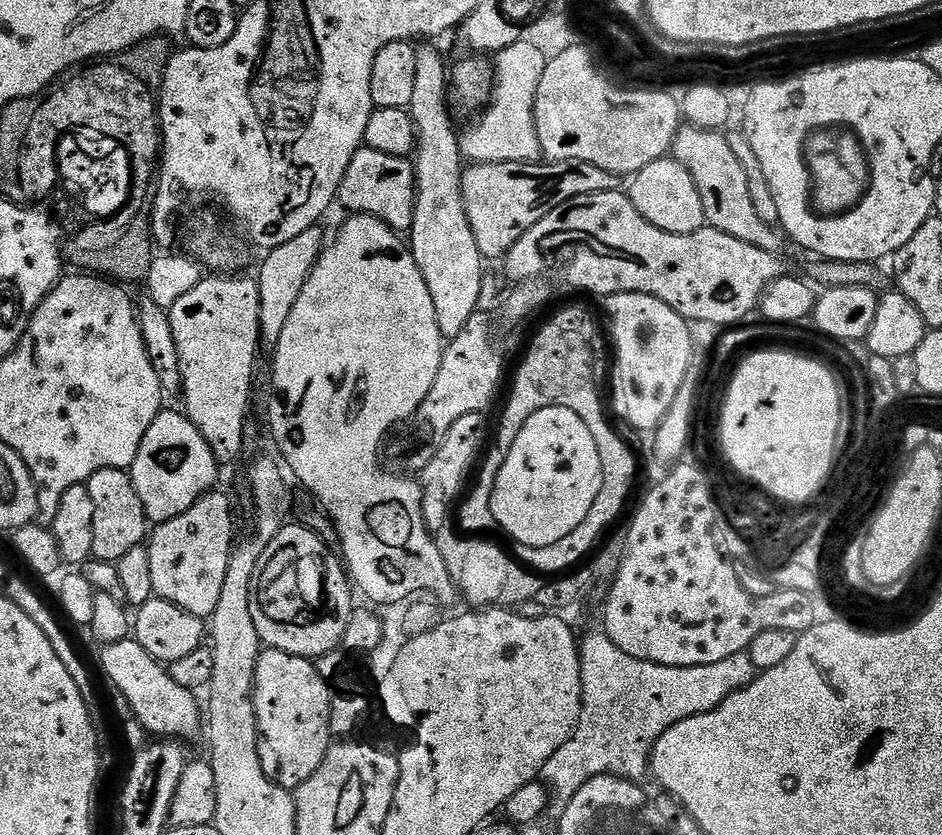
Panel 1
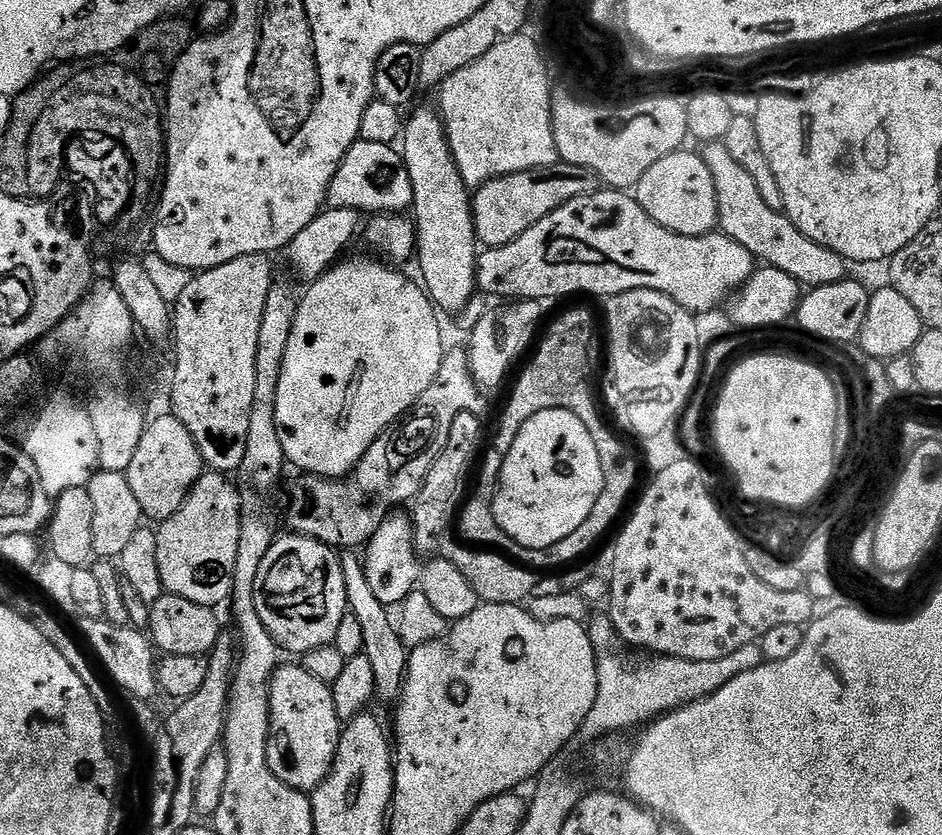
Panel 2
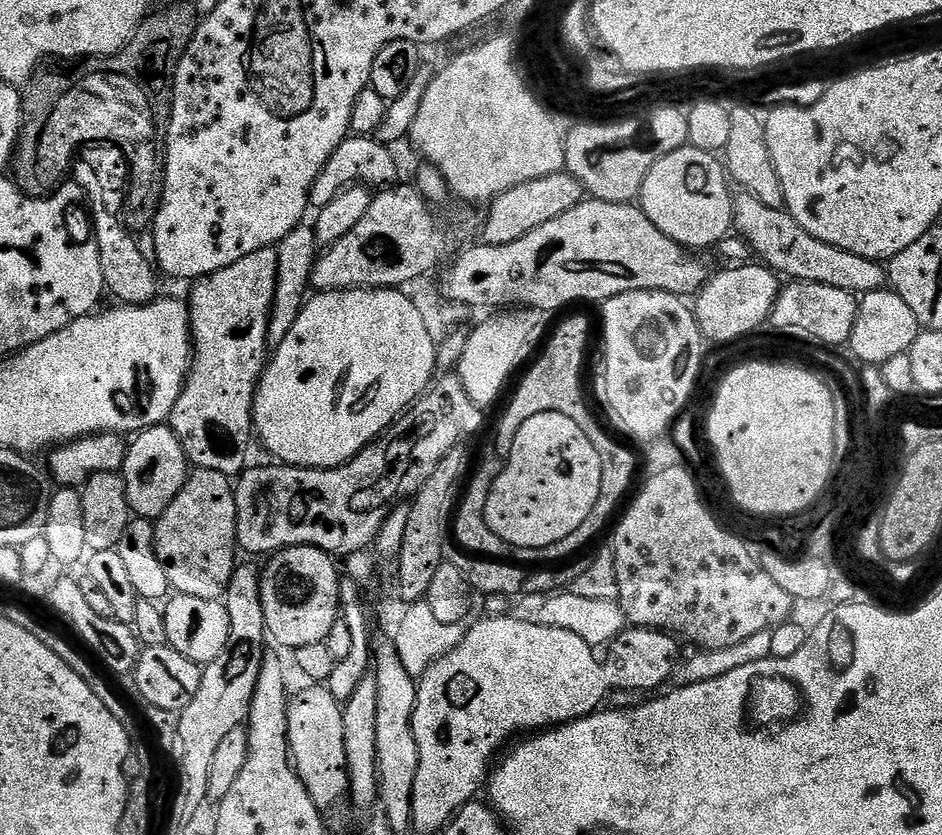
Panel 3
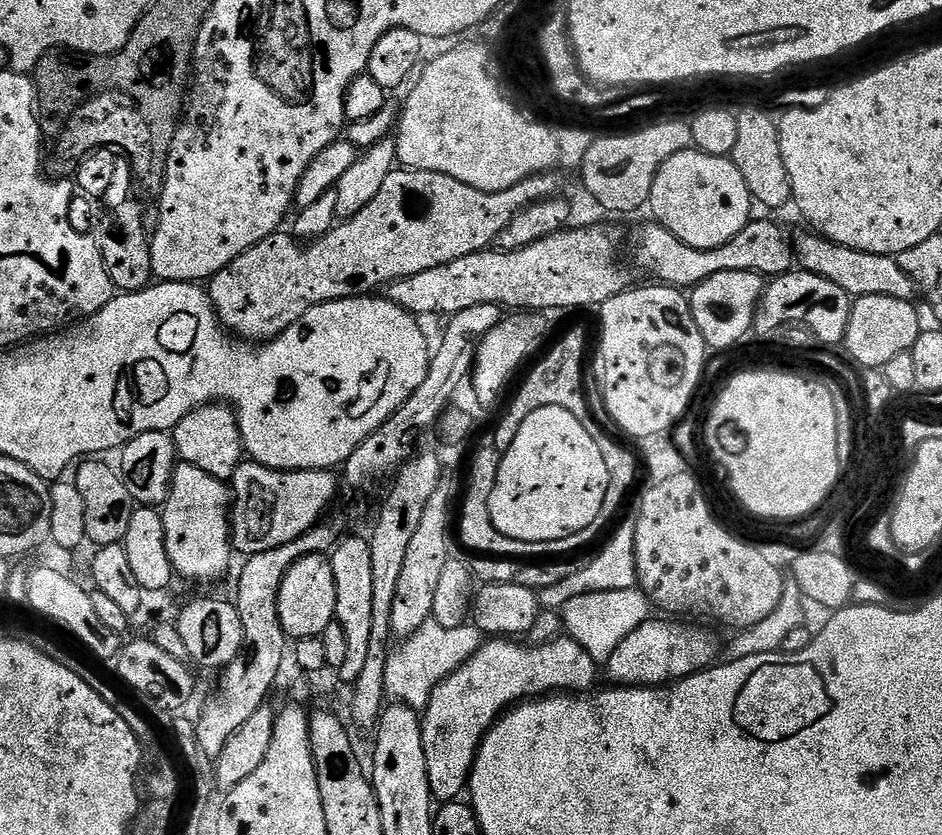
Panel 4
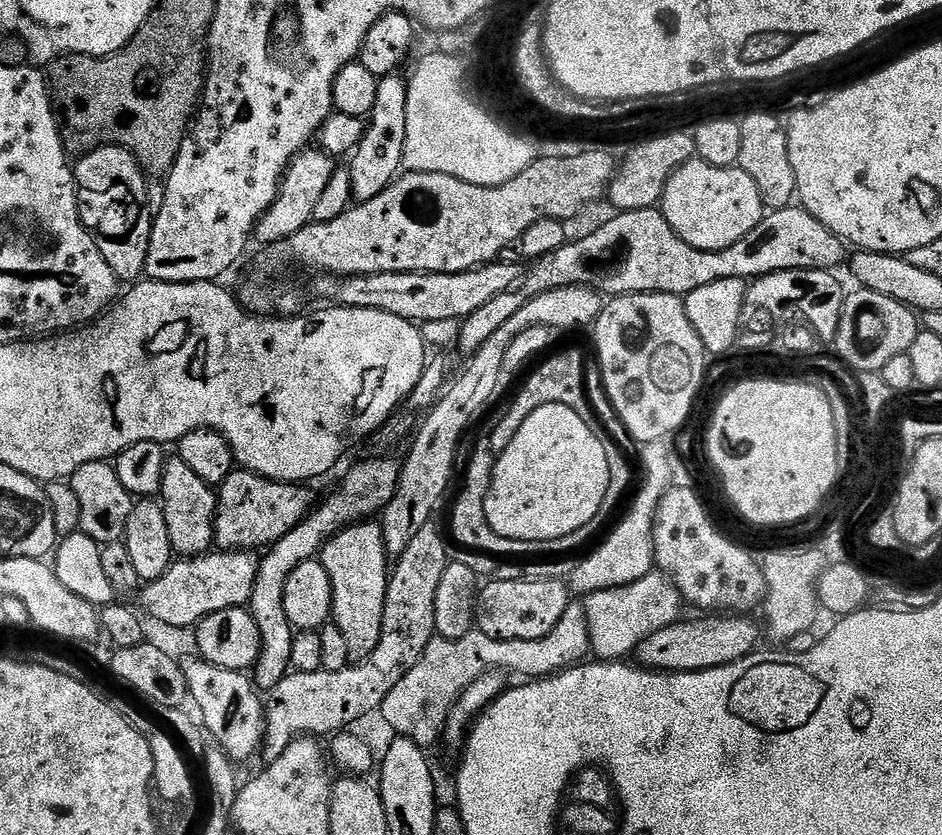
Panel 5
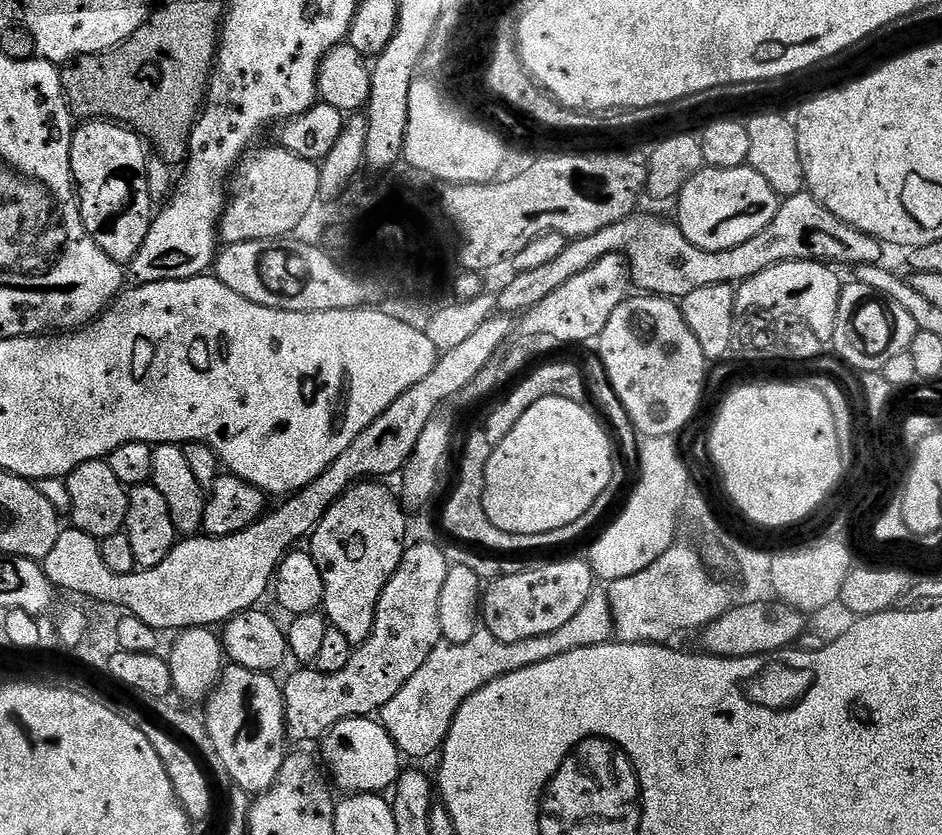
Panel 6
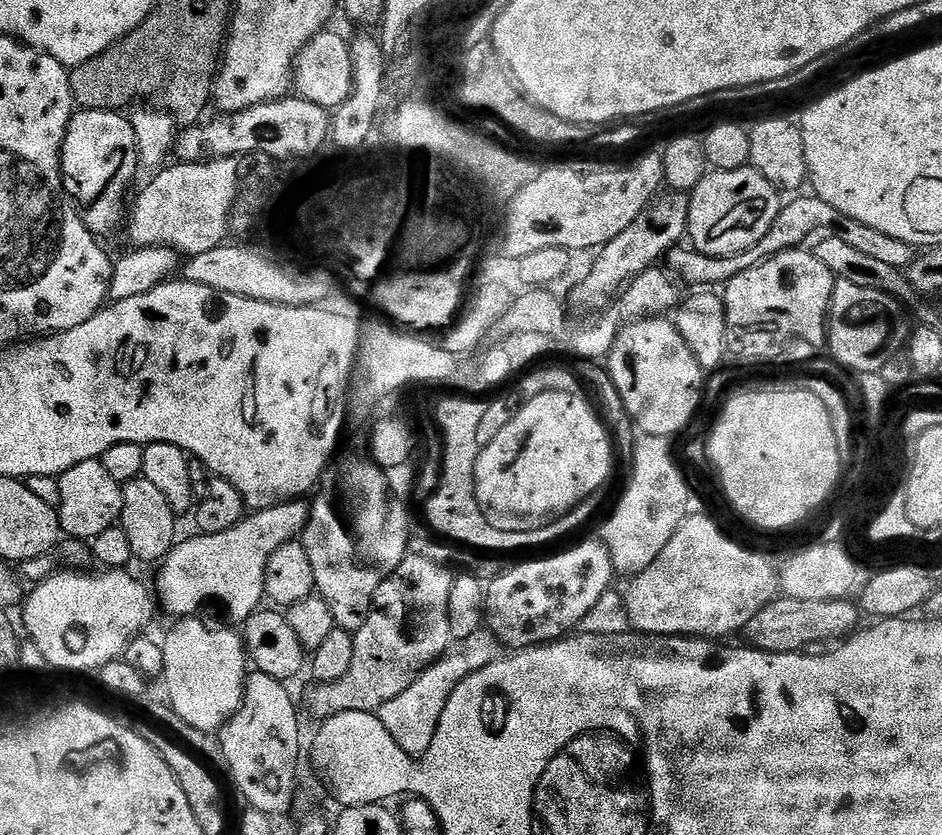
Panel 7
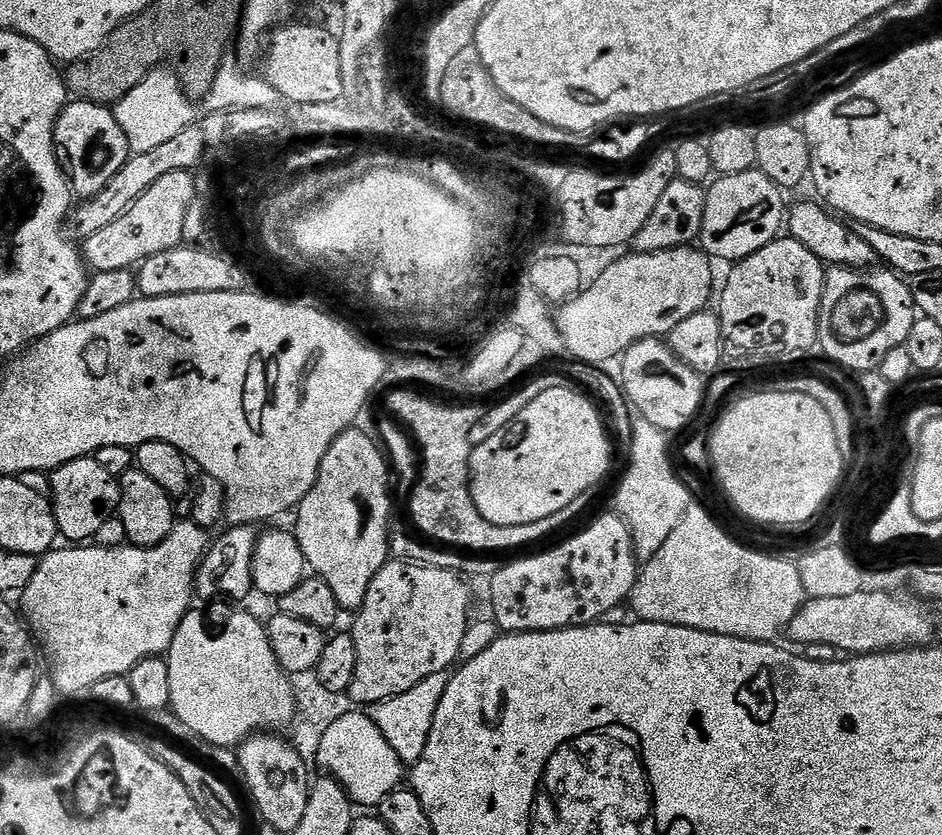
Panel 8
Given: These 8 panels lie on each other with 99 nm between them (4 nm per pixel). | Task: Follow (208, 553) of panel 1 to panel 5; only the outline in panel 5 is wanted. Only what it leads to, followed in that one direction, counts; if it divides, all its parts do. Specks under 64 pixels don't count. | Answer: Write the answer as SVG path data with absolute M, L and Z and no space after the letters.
M172 458L165 463L164 481L160 483L160 492L166 526L170 532L173 553L180 558L203 556L213 547L212 527L216 521L217 493L213 485L202 482L186 462Z

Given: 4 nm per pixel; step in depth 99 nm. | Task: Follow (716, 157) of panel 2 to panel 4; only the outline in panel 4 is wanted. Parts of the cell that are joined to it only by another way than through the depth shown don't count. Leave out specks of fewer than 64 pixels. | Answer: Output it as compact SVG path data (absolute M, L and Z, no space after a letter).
M816 234L808 235L812 236L800 236L794 240L794 256L803 271L818 274L826 278L826 282L834 282L834 286L842 286L842 290L846 290L853 298L886 296L911 301L915 297L915 284L901 269L895 257L850 250L846 246L835 244L833 240L823 239Z

